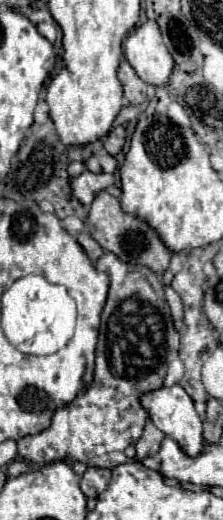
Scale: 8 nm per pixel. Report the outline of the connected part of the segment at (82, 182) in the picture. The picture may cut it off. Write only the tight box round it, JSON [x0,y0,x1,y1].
[71,171,115,205]

